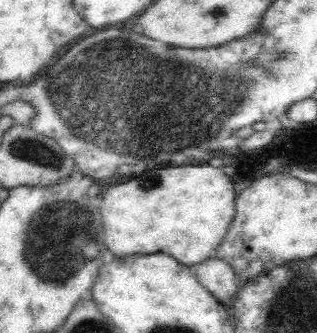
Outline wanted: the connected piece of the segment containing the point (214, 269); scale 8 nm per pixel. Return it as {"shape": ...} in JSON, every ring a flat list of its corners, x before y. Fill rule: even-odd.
{"shape":[[211,256,205,262,193,266,193,270,211,295,223,305,231,306,239,286,235,271,227,261]]}

